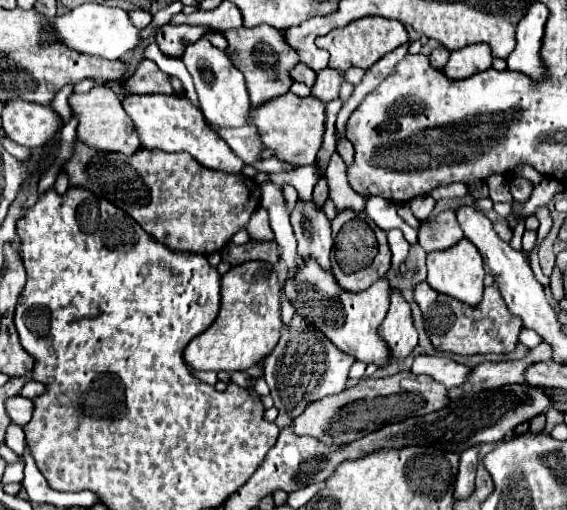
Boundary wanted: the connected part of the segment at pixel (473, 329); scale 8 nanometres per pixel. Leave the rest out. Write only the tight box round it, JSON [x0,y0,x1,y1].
[415,283,521,355]

